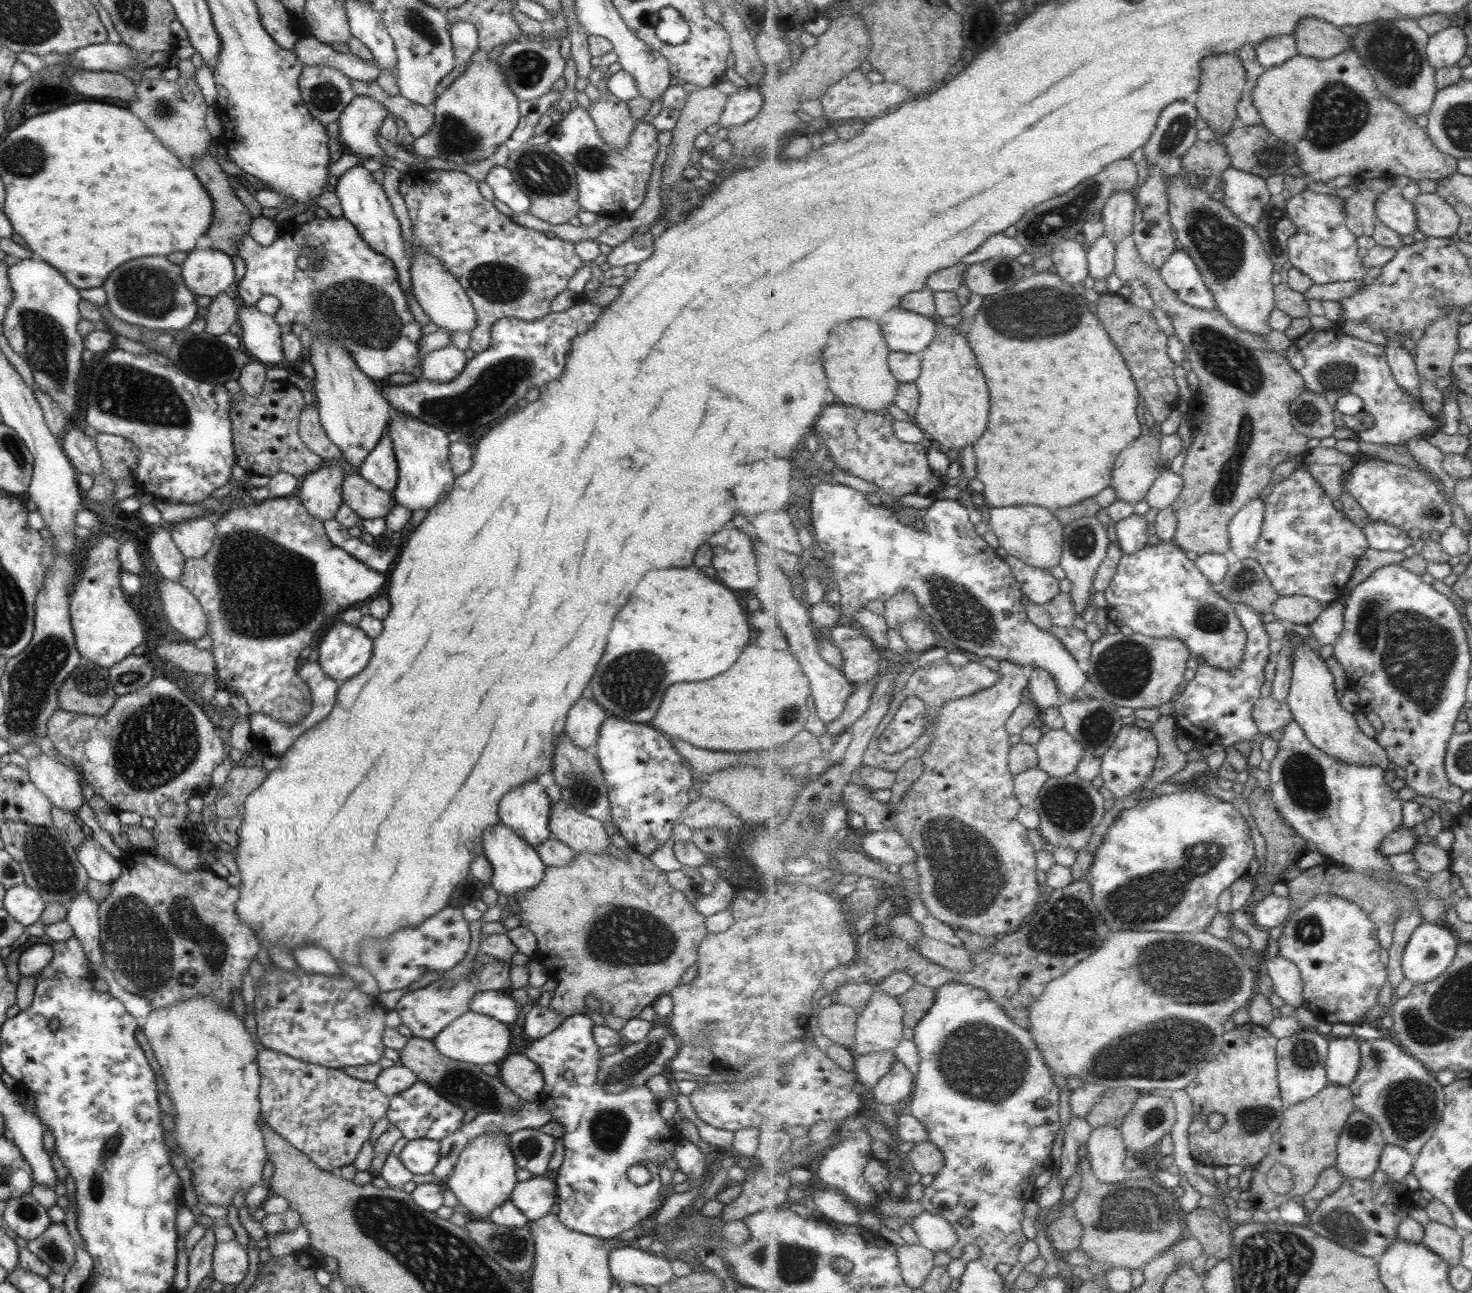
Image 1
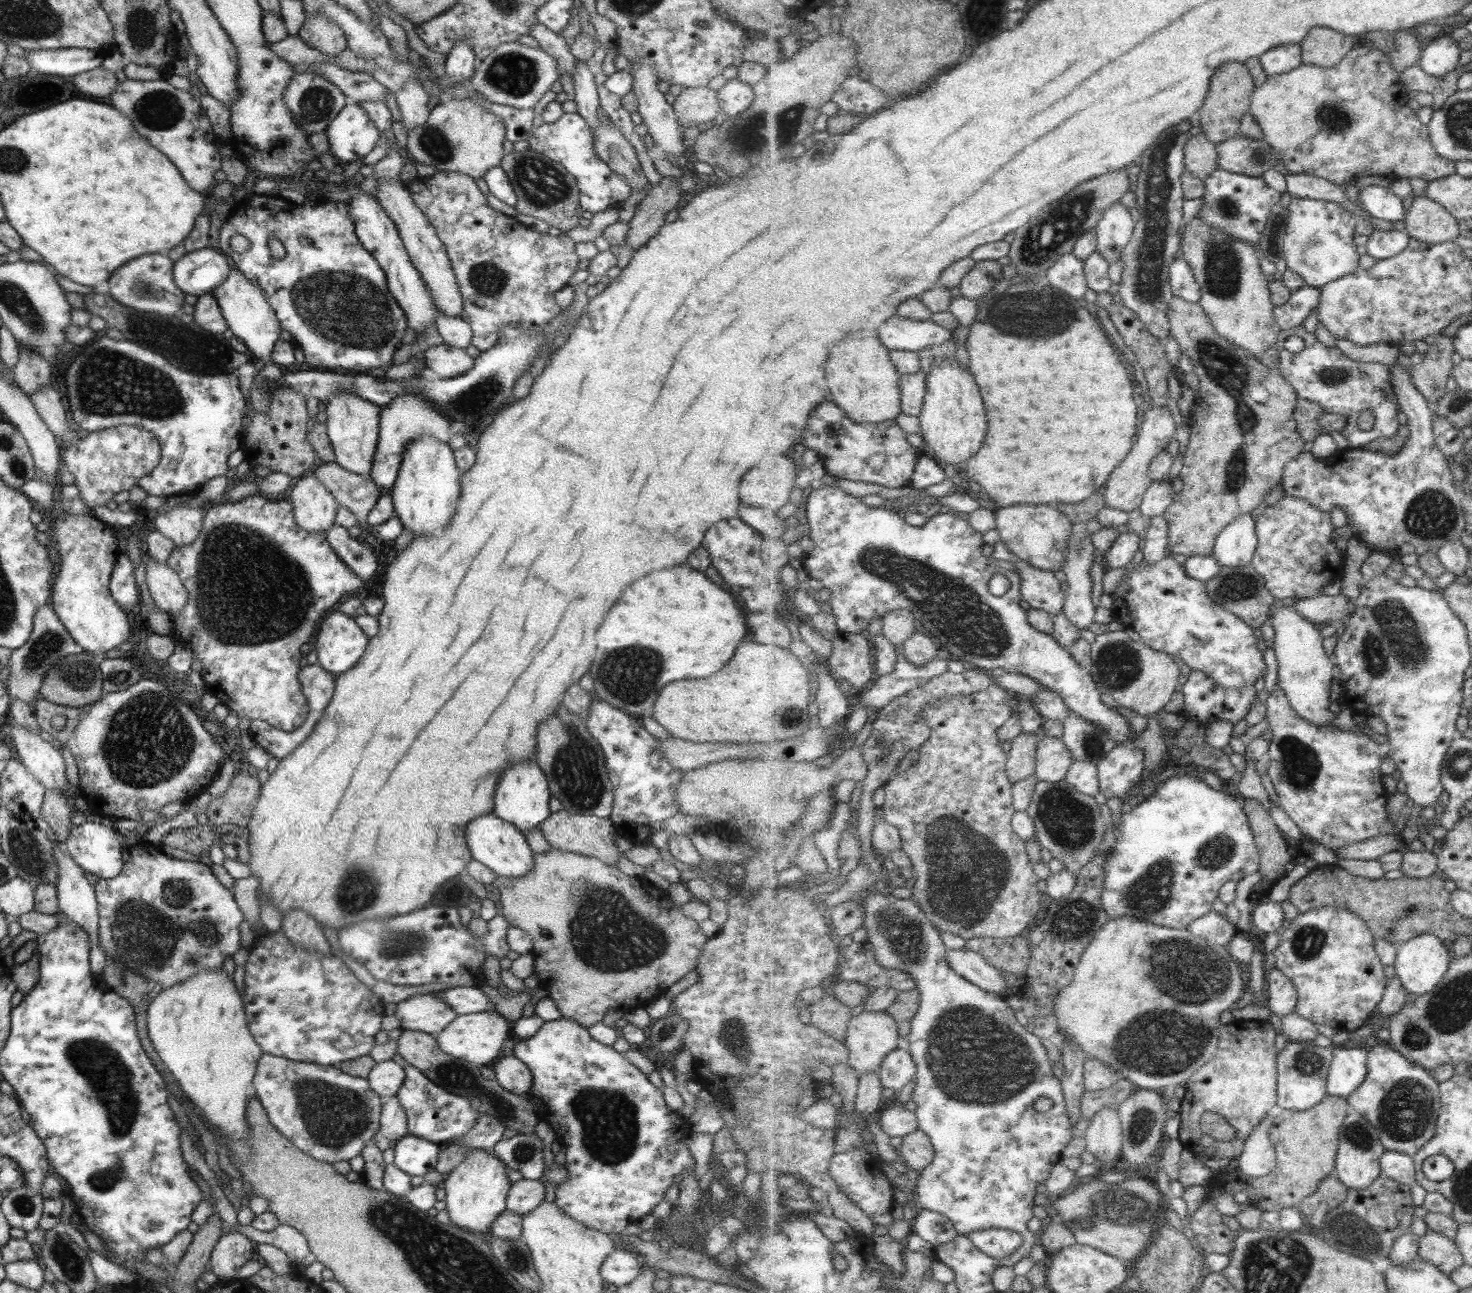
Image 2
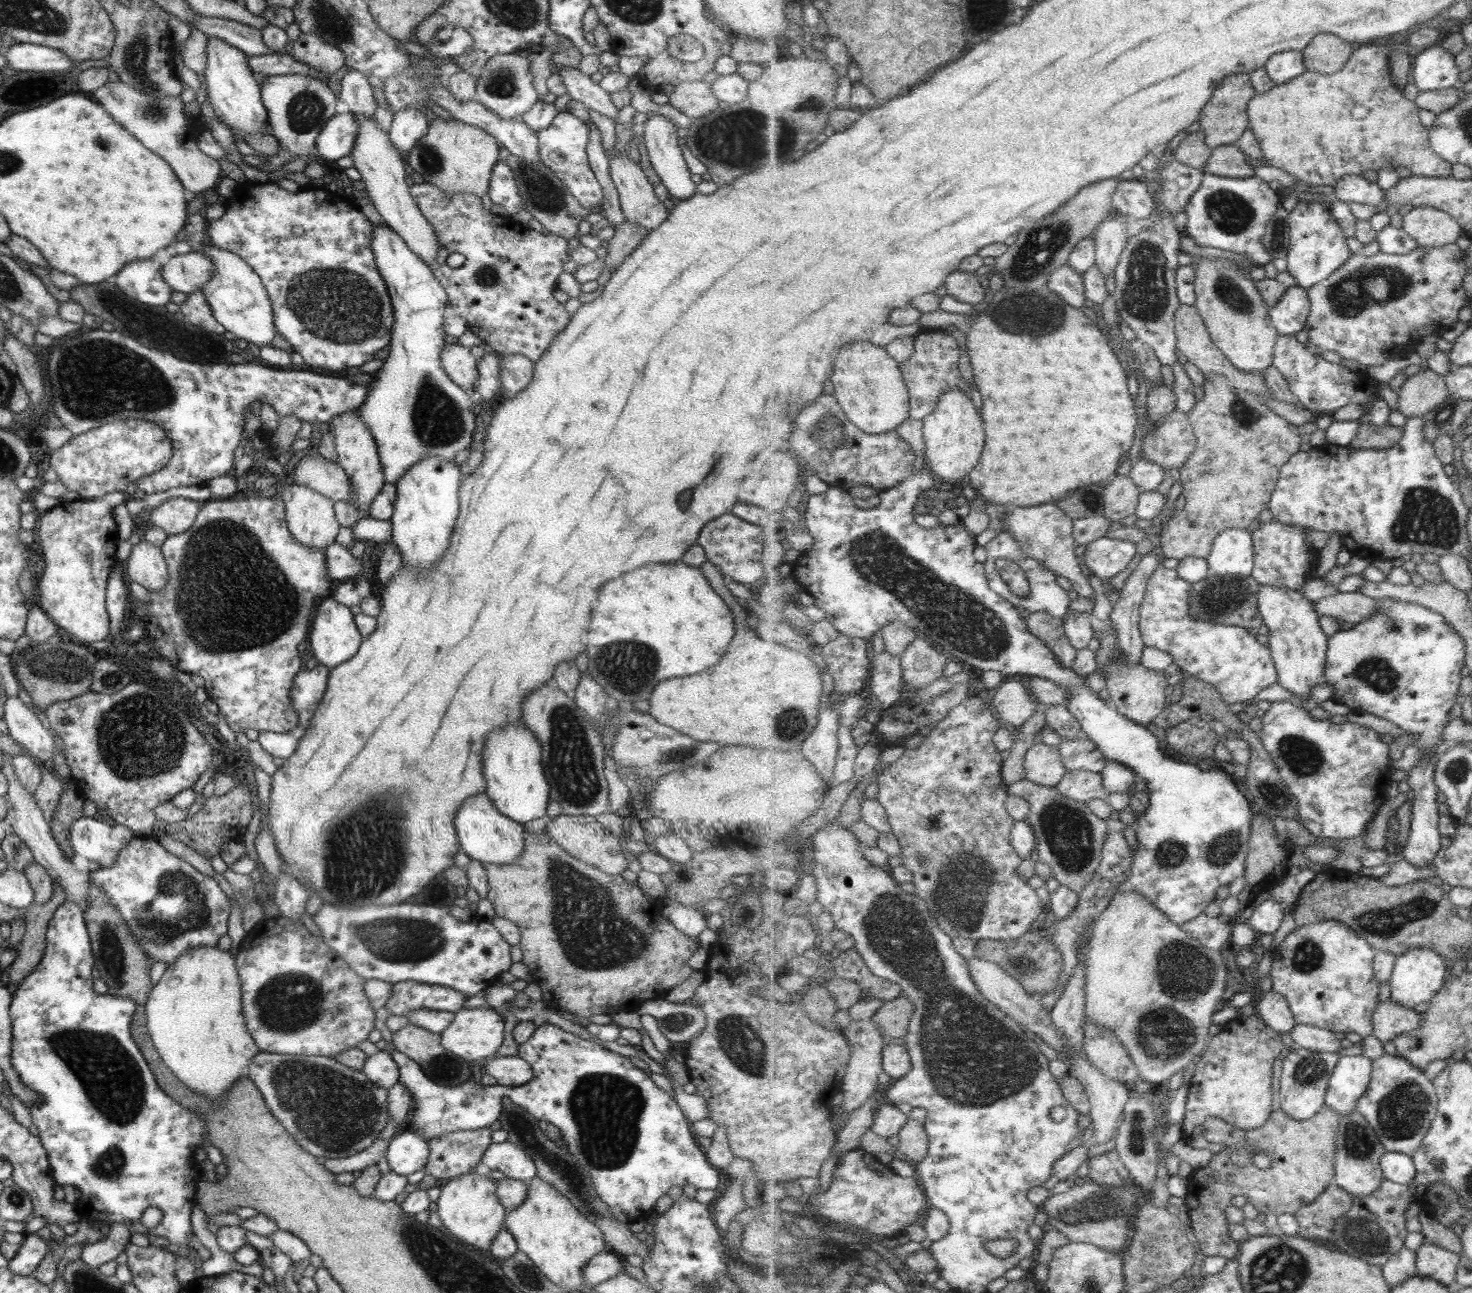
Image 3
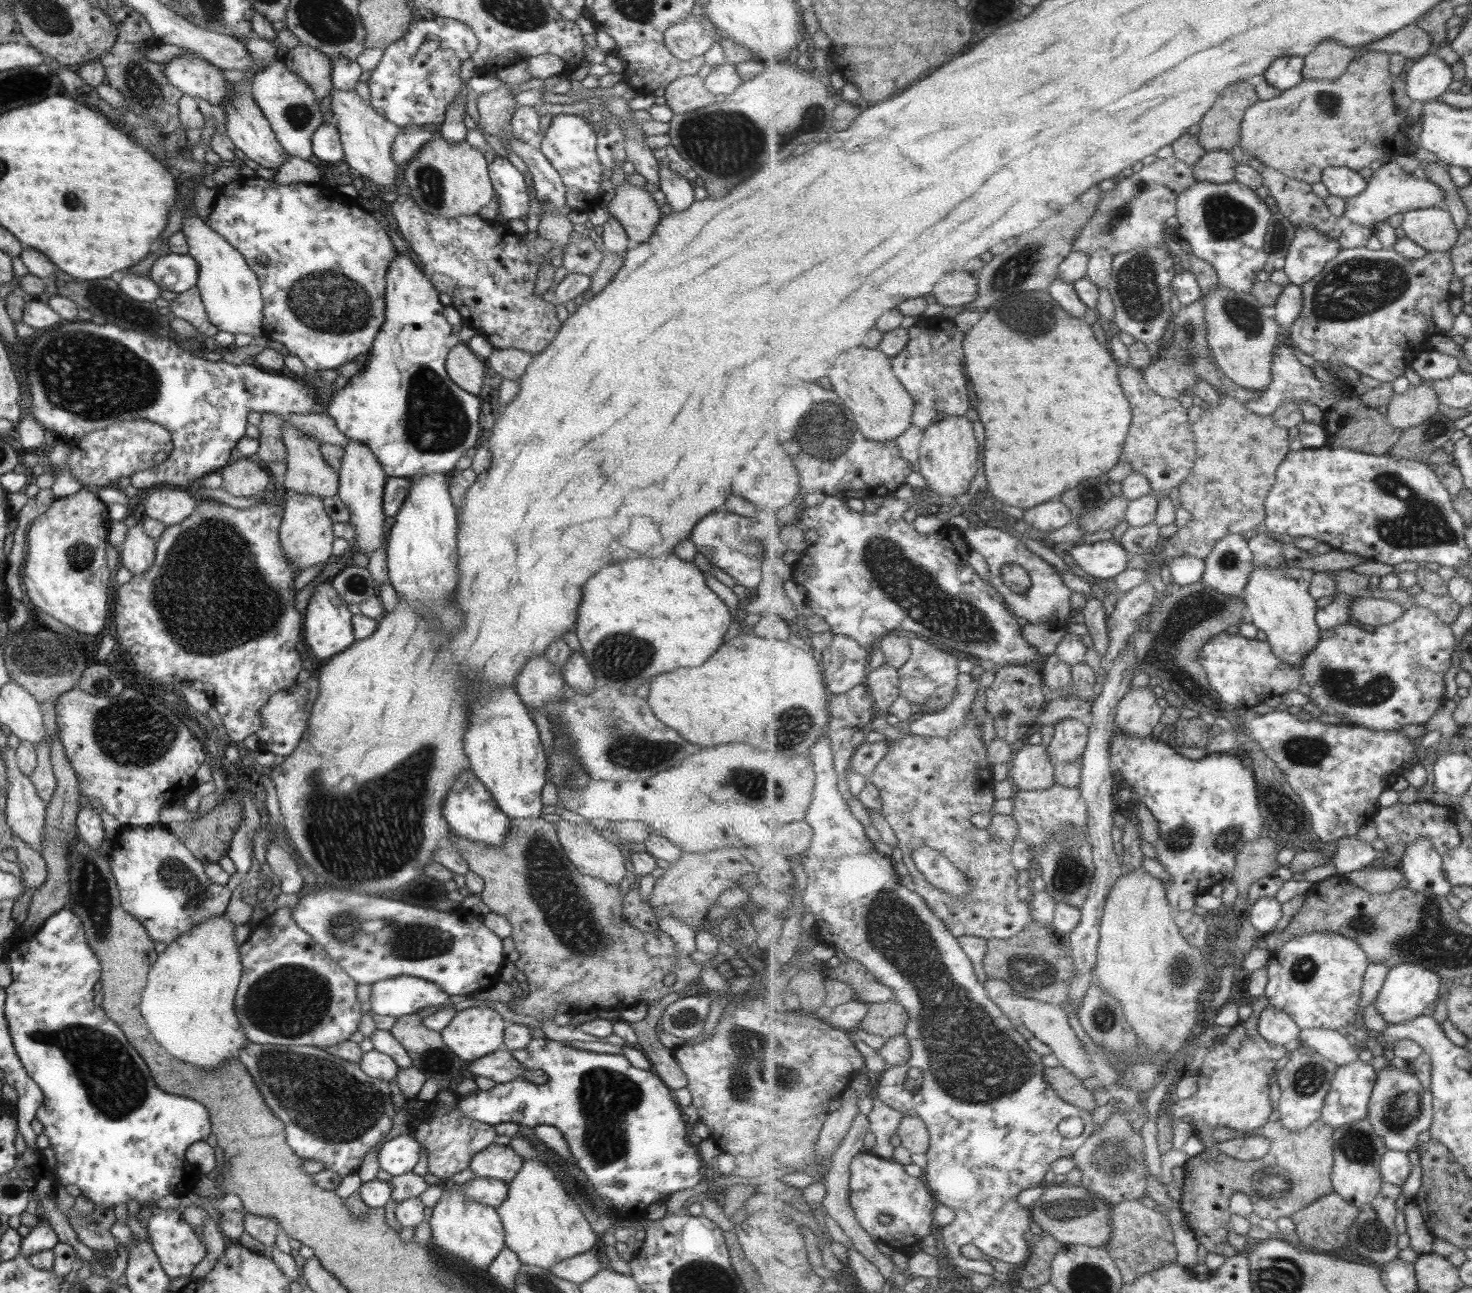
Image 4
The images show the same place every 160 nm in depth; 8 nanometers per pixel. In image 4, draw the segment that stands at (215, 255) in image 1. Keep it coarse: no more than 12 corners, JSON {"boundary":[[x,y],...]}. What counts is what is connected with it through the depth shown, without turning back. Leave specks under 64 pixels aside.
{"boundary":[[168,253],[147,275],[160,290],[177,294],[196,286],[189,255]]}

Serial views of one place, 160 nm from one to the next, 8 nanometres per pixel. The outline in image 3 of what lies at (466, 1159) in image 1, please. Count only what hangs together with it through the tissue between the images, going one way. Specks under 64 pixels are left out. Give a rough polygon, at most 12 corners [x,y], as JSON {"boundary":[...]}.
{"boundary":[[478,1168],[440,1189],[449,1235],[488,1253],[506,1211]]}

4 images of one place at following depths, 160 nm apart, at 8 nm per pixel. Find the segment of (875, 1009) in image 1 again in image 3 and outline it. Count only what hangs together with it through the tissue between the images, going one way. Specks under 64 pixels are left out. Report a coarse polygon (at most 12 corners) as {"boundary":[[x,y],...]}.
{"boundary":[[878,1024],[843,1030],[852,1060],[842,1110],[855,1112],[877,1090],[887,1037]]}

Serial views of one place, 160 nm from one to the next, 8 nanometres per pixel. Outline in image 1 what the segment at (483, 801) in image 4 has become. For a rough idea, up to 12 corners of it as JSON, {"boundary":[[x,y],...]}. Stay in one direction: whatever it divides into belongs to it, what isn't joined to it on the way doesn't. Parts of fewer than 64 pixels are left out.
{"boundary":[[501,822],[484,830],[489,885],[508,898],[546,866]]}

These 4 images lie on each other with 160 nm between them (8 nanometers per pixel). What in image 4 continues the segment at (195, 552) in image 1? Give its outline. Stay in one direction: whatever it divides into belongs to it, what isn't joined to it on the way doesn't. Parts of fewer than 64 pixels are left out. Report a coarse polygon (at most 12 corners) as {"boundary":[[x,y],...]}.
{"boundary":[[151,487],[144,516],[169,526],[198,501],[175,487]]}

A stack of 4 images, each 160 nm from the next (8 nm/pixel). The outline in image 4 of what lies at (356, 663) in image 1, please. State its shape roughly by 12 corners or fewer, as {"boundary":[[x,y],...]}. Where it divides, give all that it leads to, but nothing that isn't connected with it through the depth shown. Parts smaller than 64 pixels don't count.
{"boundary":[[329,581],[313,588],[303,640],[317,659],[352,645],[348,603]]}

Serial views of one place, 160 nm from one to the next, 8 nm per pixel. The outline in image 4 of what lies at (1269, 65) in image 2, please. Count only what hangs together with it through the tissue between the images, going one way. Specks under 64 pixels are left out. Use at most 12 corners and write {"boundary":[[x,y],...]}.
{"boundary":[[1304,57],[1278,58],[1264,74],[1282,91],[1304,78]]}

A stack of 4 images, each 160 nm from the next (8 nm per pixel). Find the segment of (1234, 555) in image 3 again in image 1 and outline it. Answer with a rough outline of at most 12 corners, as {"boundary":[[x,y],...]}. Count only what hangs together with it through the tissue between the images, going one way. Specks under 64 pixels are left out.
{"boundary":[[1266,501],[1248,502],[1230,522],[1231,551],[1254,558]]}

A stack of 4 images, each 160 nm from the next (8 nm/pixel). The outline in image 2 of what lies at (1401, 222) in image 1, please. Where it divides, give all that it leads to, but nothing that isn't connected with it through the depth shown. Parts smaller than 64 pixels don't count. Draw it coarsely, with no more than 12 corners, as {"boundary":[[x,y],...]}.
{"boundary":[[1367,186],[1358,203],[1391,223],[1408,217],[1389,187]]}

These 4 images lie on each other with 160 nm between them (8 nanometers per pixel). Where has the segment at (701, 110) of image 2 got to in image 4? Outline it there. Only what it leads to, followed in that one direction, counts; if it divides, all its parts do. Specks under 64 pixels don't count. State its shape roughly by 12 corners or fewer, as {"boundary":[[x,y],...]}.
{"boundary":[[696,74],[666,84],[661,101],[672,114],[715,103]]}

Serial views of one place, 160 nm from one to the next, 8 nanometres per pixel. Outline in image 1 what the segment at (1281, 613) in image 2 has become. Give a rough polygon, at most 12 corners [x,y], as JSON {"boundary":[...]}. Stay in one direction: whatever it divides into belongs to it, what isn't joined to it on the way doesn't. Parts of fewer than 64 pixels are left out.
{"boundary":[[1296,640],[1287,703],[1318,749],[1386,769],[1316,645]]}

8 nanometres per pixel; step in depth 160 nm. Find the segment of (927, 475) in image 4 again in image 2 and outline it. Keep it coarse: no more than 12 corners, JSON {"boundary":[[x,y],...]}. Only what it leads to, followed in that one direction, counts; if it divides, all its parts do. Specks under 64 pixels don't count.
{"boundary":[[937,362],[918,417],[932,457],[962,472],[987,436],[974,374]]}

